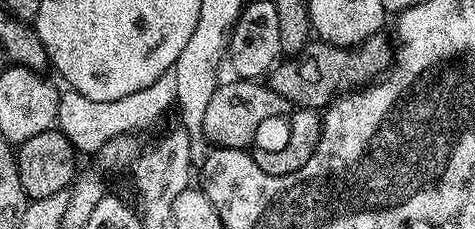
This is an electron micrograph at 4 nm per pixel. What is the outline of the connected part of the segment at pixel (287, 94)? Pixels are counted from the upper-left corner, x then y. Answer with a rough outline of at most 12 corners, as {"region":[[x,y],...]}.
{"region":[[384,31],[355,47],[319,39],[281,60],[270,88],[323,111],[394,61]]}

